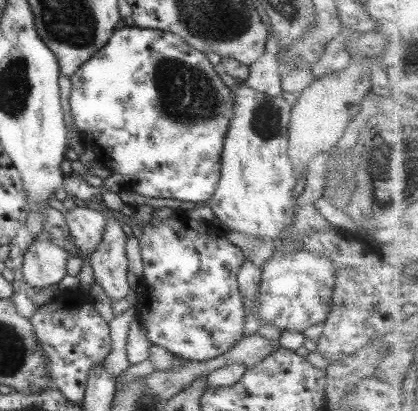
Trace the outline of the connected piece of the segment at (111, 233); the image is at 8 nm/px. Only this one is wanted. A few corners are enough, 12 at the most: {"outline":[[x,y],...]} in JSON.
{"outline":[[86,208],[105,216],[101,242],[89,255],[94,283],[111,304],[125,298],[125,237],[111,209]]}

